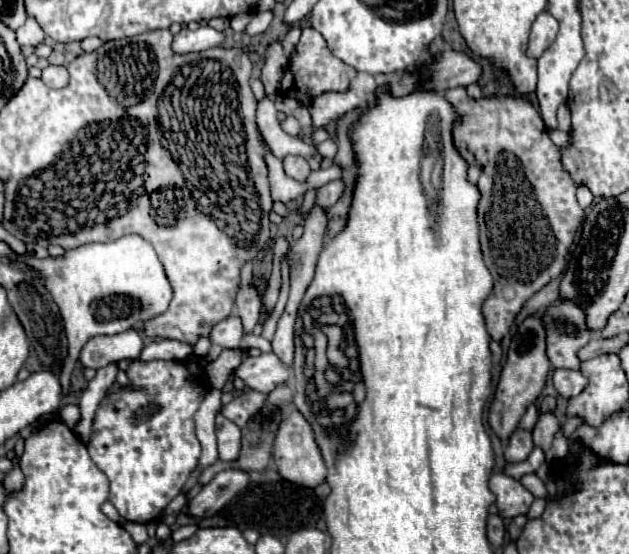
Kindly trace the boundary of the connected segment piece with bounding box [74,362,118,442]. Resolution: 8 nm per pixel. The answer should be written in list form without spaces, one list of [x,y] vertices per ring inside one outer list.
[[[118,362],[100,368],[100,370],[96,372],[96,376],[90,380],[86,392],[82,394],[82,400],[80,400],[82,420],[80,420],[80,424],[74,428],[74,434],[76,434],[82,442],[86,442],[86,440],[90,438],[90,428],[92,428],[94,412],[96,412],[100,400],[108,394],[110,386],[116,382],[116,374],[118,374]]]

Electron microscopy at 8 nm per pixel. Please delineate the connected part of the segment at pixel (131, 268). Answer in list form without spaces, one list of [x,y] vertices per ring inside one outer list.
[[[136,234],[106,244],[74,248],[60,260],[38,260],[30,254],[20,260],[28,262],[38,272],[40,282],[48,288],[60,308],[68,336],[68,360],[64,368],[74,366],[74,358],[78,358],[86,340],[100,334],[112,336],[130,330],[138,326],[138,322],[166,312],[172,298],[172,288],[154,248]]]

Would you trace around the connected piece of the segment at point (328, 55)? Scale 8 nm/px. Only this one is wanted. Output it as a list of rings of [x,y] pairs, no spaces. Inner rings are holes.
[[[304,28],[300,42],[296,44],[288,68],[282,78],[280,92],[288,98],[294,98],[298,102],[310,102],[318,98],[322,92],[346,92],[350,88],[350,82],[354,80],[356,70],[342,60],[338,60],[326,46],[326,40],[314,30],[314,28]]]

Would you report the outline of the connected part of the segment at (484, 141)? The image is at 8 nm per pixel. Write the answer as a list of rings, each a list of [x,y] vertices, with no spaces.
[[[452,88],[444,92],[446,100],[454,106],[458,120],[452,128],[454,146],[466,162],[470,154],[480,166],[482,174],[478,180],[478,190],[482,194],[478,204],[480,222],[480,244],[488,270],[494,278],[492,294],[482,304],[482,314],[486,320],[486,330],[492,340],[500,342],[520,312],[522,304],[540,288],[544,288],[552,278],[560,276],[566,268],[566,252],[574,240],[578,226],[584,220],[584,210],[576,200],[576,186],[570,176],[560,166],[558,146],[548,138],[546,126],[540,112],[524,98],[482,98],[470,100],[464,88]]]

